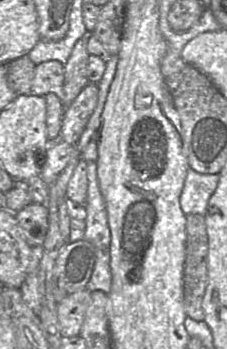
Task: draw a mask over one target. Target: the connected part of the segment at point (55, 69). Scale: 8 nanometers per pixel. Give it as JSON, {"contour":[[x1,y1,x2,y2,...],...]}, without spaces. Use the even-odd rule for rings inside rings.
{"contour":[[50,60,35,66,30,94,44,97,55,94,63,102,64,65]]}

